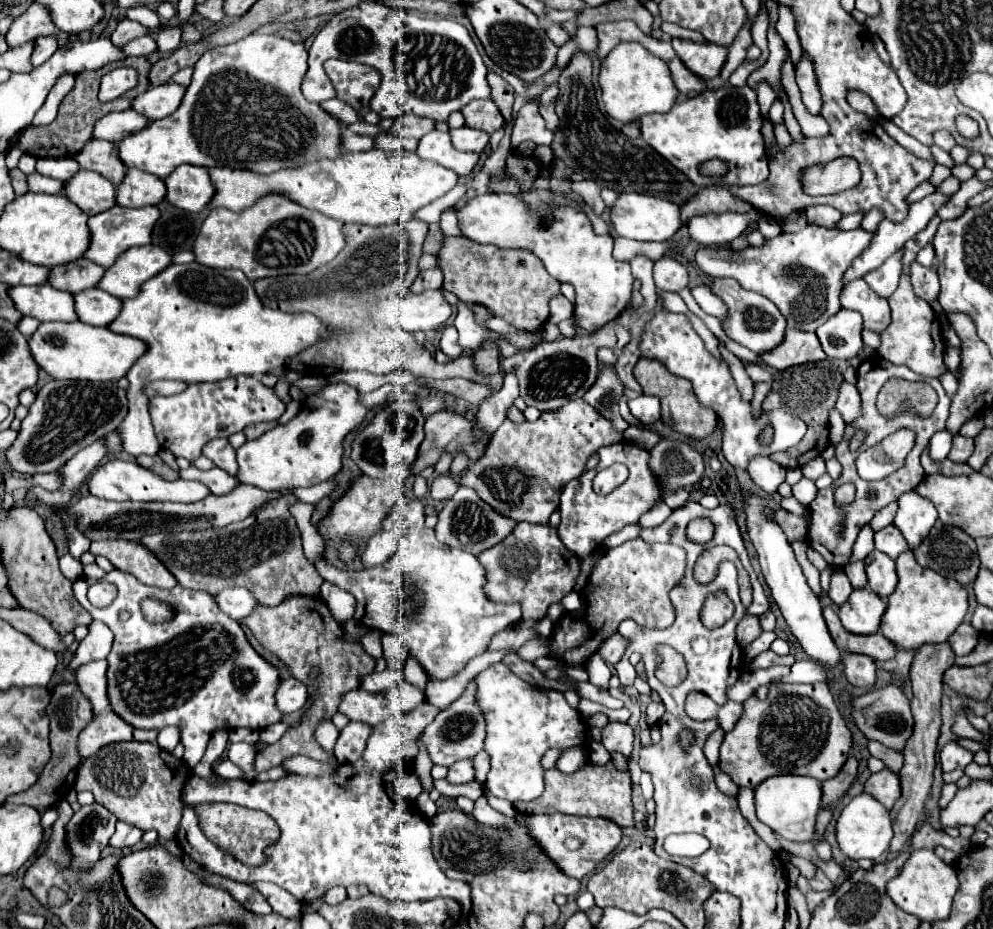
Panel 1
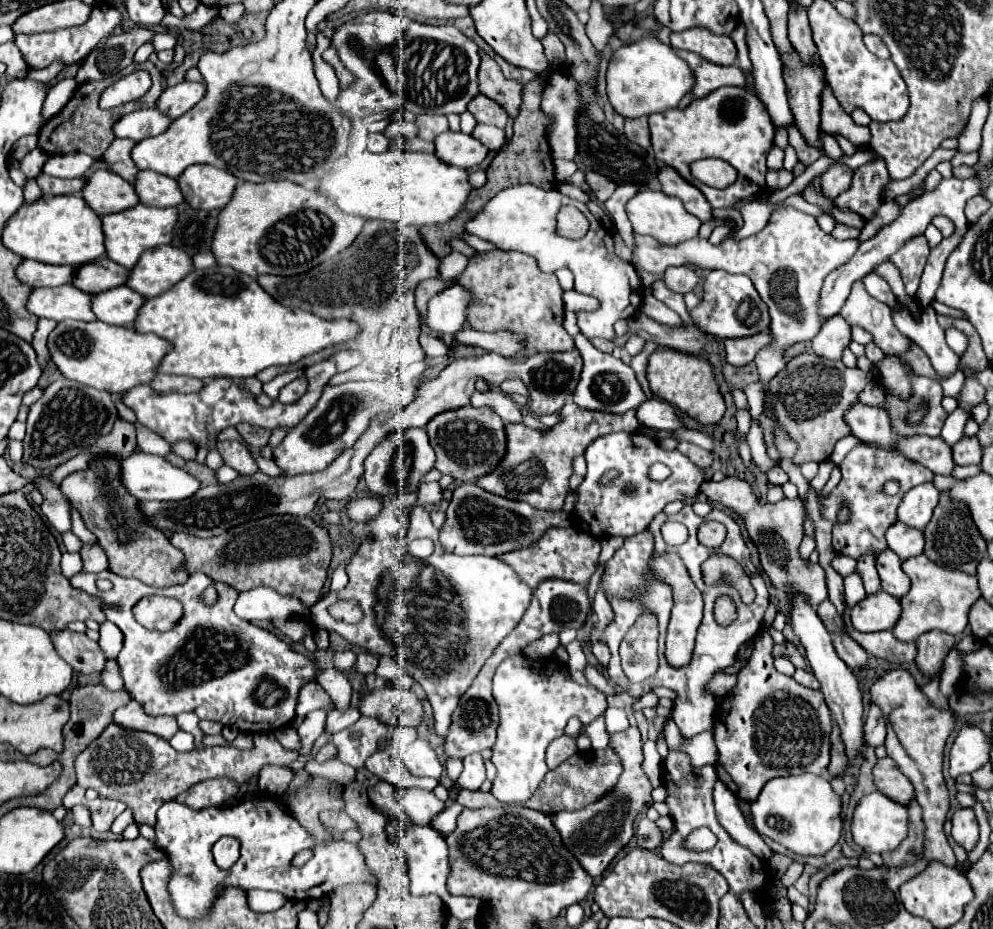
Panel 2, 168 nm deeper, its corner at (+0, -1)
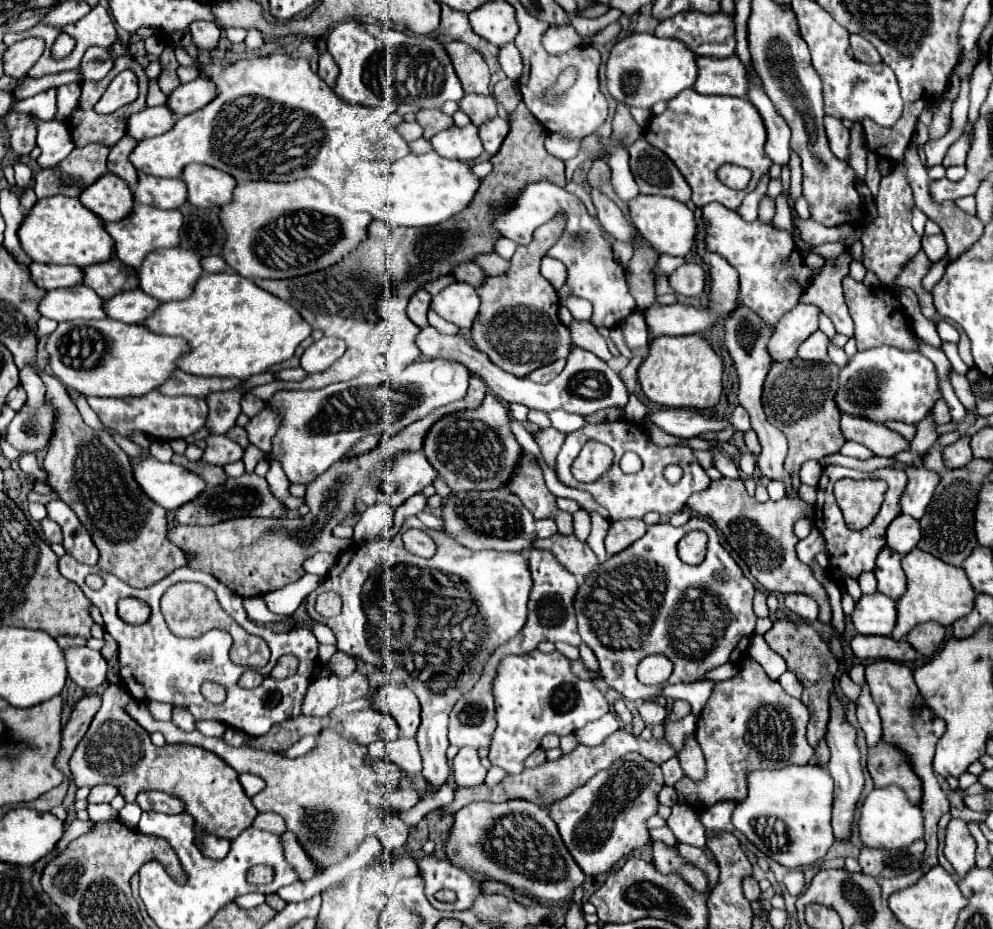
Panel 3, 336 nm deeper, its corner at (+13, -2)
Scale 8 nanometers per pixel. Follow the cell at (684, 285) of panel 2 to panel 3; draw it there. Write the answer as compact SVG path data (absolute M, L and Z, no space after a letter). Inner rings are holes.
M684 263L668 277L670 287L678 295L698 295L704 289L704 271L700 265Z

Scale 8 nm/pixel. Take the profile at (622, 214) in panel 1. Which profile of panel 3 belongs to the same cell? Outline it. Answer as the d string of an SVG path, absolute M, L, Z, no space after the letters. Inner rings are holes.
M638 195L632 201L628 201L628 211L634 227L638 233L658 251L668 255L680 255L684 257L690 251L692 237L694 237L694 213L680 201L674 201L670 197L662 195Z

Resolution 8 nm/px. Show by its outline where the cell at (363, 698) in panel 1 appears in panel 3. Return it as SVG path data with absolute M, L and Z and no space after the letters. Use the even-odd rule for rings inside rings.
M384 685L372 697L372 707L392 715L398 721L402 737L414 737L420 725L418 697L402 685Z

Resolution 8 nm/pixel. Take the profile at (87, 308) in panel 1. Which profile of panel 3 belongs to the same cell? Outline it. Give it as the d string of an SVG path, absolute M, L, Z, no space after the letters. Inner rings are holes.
M140 289L134 291L122 291L110 299L104 299L104 313L106 317L114 319L114 321L122 321L122 323L142 323L146 317L150 317L154 313L154 309L160 303L142 293Z

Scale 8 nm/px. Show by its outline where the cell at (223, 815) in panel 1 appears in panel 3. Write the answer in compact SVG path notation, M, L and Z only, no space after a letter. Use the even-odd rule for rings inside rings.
M122 683L106 687L102 707L70 757L76 787L110 783L118 787L118 793L122 793L126 803L136 803L136 797L142 791L166 791L176 795L186 803L186 811L196 817L196 835L204 829L231 841L251 826L258 811L250 797L246 797L238 773L224 759L202 747L152 745L150 735L124 713L126 701L130 701L130 693Z

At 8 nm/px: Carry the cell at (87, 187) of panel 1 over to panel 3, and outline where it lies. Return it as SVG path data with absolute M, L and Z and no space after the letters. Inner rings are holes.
M106 171L102 179L84 189L80 201L102 221L120 221L122 217L128 217L130 209L134 207L132 191L120 177L112 175L110 171Z

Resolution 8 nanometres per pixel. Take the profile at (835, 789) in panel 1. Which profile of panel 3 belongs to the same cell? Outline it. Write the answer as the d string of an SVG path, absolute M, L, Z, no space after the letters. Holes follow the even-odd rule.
M776 619L774 627L764 635L768 647L776 653L780 653L792 673L798 675L798 679L804 685L802 701L810 709L810 725L808 725L808 743L816 747L824 735L826 735L826 723L828 723L828 693L834 687L834 675L838 671L838 659L830 653L826 643L818 637L818 633L806 625L806 623L792 623L786 619Z

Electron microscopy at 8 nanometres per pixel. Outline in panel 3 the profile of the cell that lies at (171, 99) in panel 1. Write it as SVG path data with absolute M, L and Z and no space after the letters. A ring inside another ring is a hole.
M196 77L194 81L184 83L178 89L174 89L168 95L166 105L176 117L184 117L184 115L208 105L210 99L214 97L214 91L216 89L214 89L212 81L208 81L204 77Z

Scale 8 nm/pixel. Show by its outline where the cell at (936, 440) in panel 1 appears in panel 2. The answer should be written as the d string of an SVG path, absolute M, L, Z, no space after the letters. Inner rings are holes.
M957 408L953 414L947 416L941 436L949 446L953 446L955 442L959 442L959 438L963 438L963 428L965 428L967 420L969 420L969 414L961 408Z

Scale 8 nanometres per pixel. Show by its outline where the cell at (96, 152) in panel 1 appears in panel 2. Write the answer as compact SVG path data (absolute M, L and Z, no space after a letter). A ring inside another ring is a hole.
M115 138L107 148L107 152L103 154L103 160L107 160L107 168L131 184L137 180L137 172L139 172L139 168L131 160L131 150L135 144L137 144L135 140Z

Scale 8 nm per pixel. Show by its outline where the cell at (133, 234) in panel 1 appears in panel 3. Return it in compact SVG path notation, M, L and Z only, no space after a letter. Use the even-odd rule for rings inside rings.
M134 205L132 213L116 223L104 223L104 229L114 241L114 255L134 269L142 263L146 253L160 249L160 247L176 247L178 245L178 231L182 227L182 213L180 211L162 211L150 205Z

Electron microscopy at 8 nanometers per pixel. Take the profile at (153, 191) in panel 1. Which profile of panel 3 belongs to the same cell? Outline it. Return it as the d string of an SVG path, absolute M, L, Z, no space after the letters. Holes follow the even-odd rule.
M140 173L134 201L158 209L178 209L186 201L186 185L182 179L160 179Z

